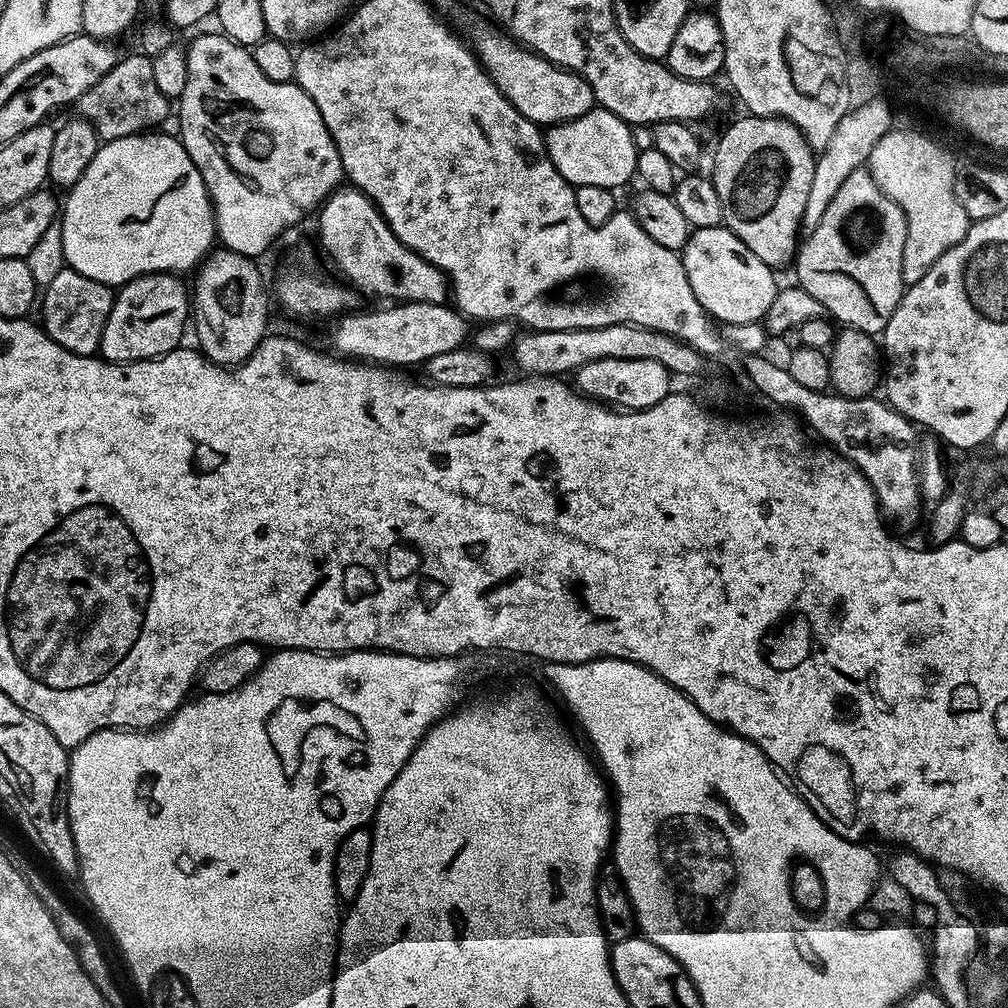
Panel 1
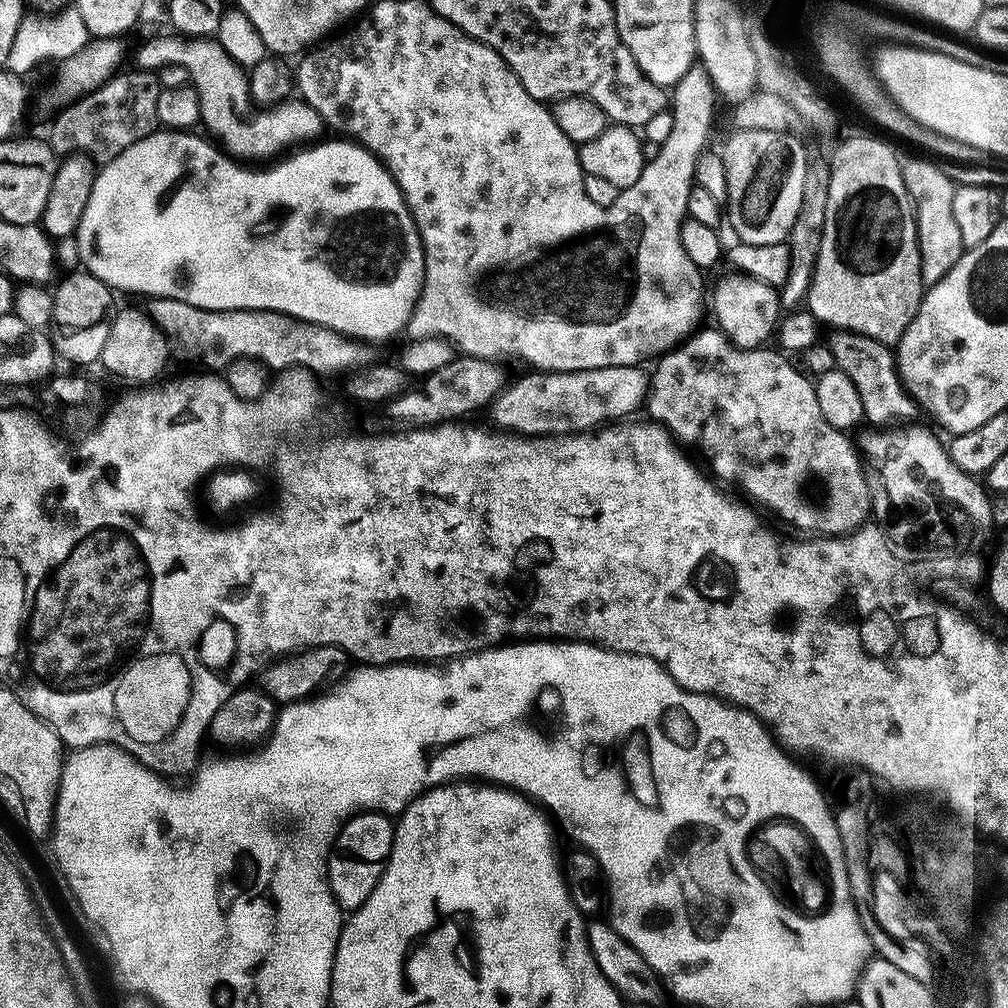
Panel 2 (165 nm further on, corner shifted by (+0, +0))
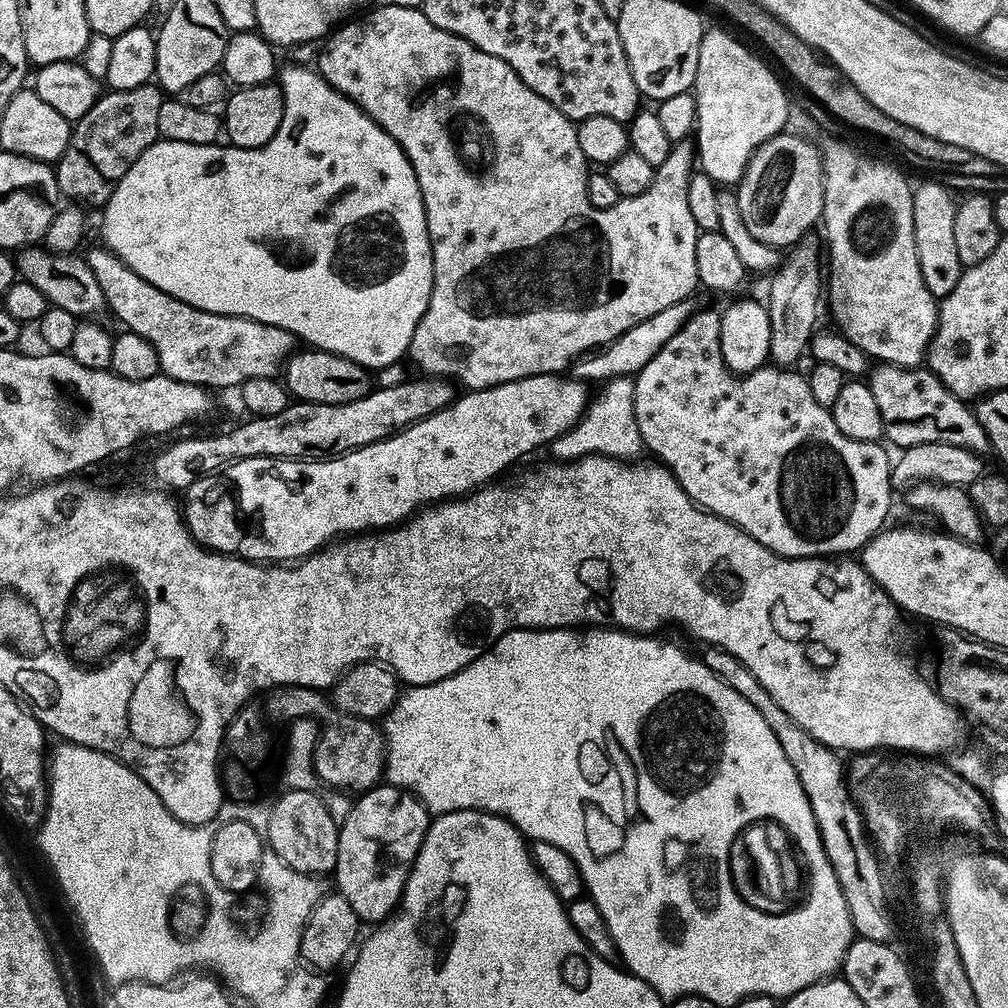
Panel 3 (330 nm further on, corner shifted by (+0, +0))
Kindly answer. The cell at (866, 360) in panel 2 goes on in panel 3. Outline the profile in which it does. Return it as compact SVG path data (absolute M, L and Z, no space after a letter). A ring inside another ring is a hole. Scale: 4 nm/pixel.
M880 362L867 373L866 383L870 394L874 394L878 414L882 414L884 436L889 445L897 444L897 449L903 450L919 444L946 442L946 446L962 446L977 454L989 451L988 435L982 430L975 411L927 367L900 368L897 364Z

